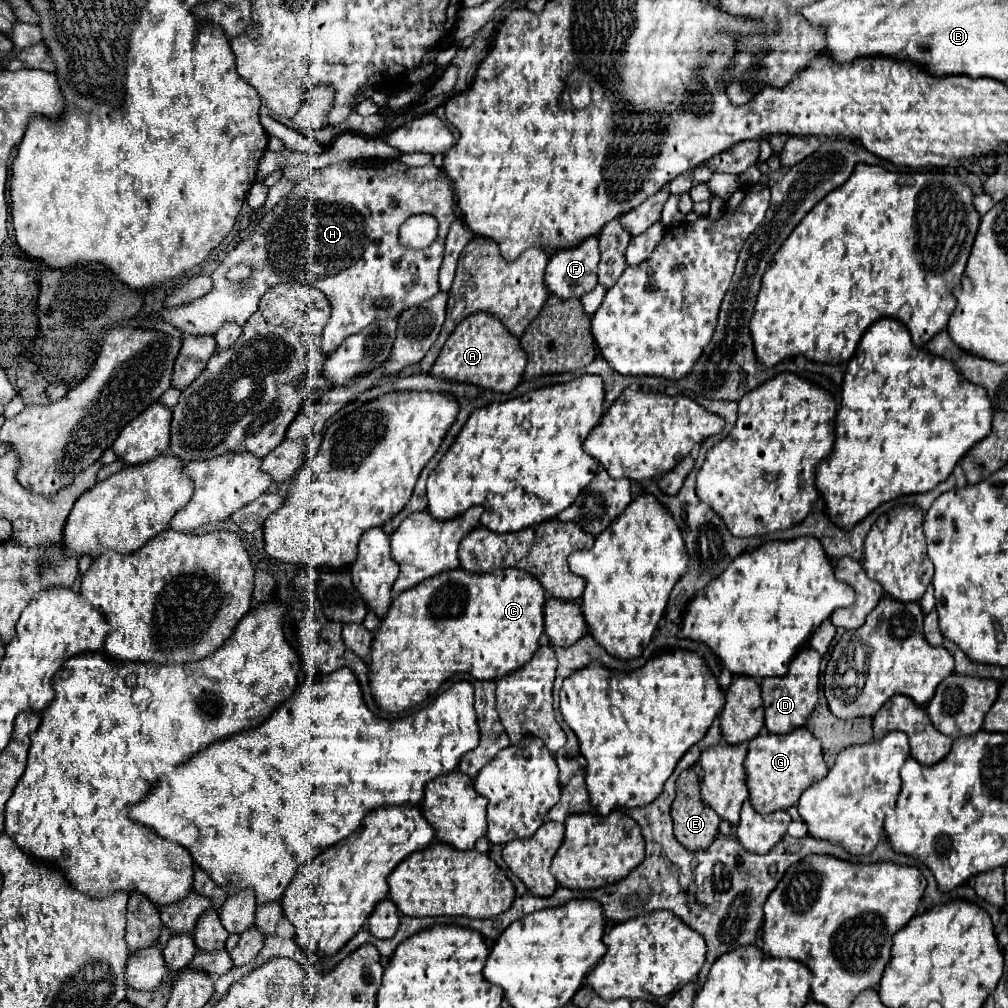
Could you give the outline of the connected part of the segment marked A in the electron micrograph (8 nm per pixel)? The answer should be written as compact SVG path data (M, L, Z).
M477 312L459 322L457 328L451 332L431 368L431 374L477 384L495 392L509 392L523 380L525 366L527 366L527 352L523 350L519 338L513 336L497 316L491 316L487 312Z

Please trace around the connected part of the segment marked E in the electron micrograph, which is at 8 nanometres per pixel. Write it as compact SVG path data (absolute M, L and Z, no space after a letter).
M693 768L681 772L677 780L677 798L671 806L675 838L691 850L703 850L715 840L721 818L699 796L699 778Z

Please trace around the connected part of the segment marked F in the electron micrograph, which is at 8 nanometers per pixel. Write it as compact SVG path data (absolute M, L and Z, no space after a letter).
M589 236L579 246L557 250L547 264L545 284L559 298L581 298L597 286L597 266L601 262L599 238Z

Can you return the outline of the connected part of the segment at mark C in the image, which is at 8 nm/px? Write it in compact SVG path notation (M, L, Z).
M455 568L455 570L447 570L441 572L437 576L431 576L427 580L423 580L423 584L417 584L415 588L409 588L407 592L399 594L389 612L383 616L379 630L375 632L375 640L371 646L371 694L375 698L375 702L387 710L387 712L399 712L405 708L411 708L419 702L423 702L429 694L433 694L449 676L453 676L455 672L469 672L475 680L495 680L501 676L507 676L511 672L515 672L517 668L521 668L523 664L527 664L527 660L531 660L531 656L537 652L539 648L539 636L543 634L543 606L545 606L545 590L539 584L539 580L535 580L535 576L517 570L517 568L501 568L495 572L487 572L487 574L471 574L465 572L463 568Z

